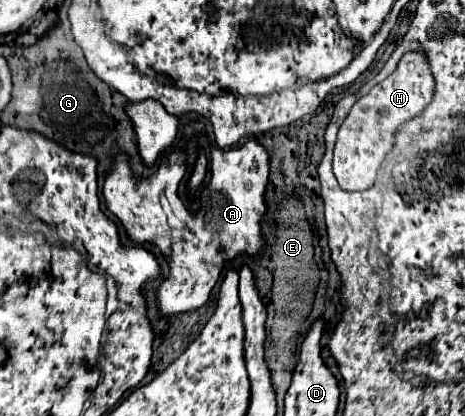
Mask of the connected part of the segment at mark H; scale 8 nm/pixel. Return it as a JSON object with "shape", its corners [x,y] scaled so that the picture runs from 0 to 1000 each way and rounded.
{"shape":[[[873,125],[852,168],[787,231],[766,240],[727,313],[718,356],[718,423],[735,457],[787,457],[809,438],[813,409],[843,365],[852,317],[869,293],[895,284],[933,231],[933,188],[912,125]]]}

